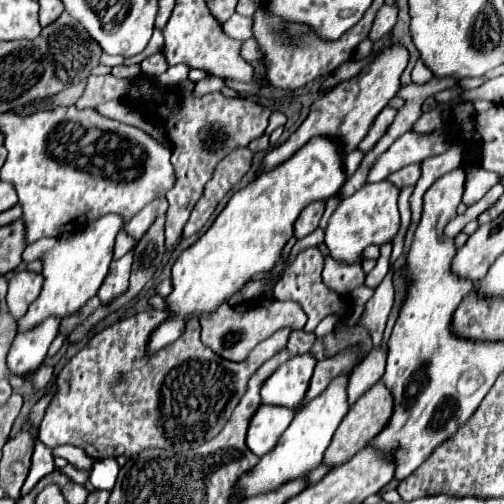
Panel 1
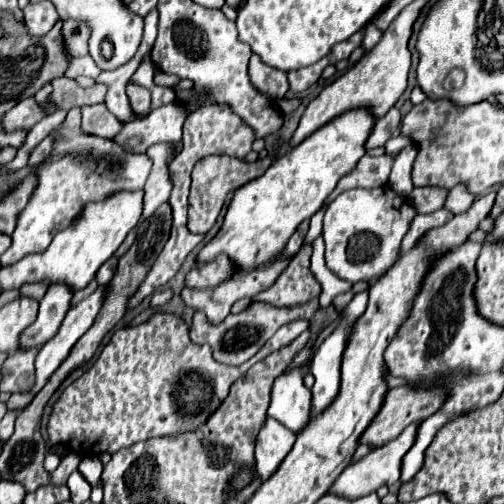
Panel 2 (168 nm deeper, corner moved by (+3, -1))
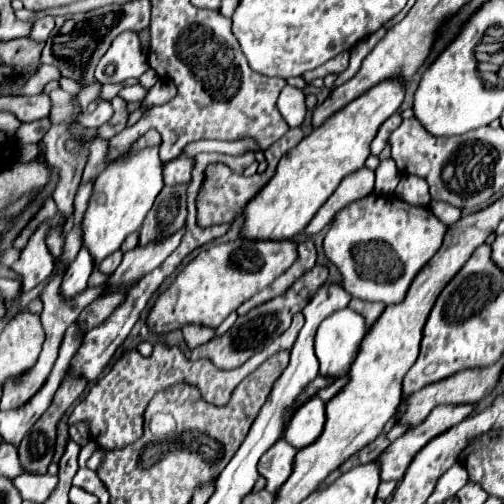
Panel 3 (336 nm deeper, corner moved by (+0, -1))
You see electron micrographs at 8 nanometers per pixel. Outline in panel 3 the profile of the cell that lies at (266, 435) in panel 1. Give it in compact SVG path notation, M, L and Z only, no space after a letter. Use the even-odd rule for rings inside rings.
M276 440L276 444L272 444L272 448L260 458L258 472L266 478L268 492L274 494L284 484L284 480L288 480L294 456L296 448L292 448L292 444L288 444L286 440Z

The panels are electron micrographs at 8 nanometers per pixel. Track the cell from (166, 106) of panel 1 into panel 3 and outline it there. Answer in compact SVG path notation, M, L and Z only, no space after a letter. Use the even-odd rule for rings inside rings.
M218 152L194 156L192 180L190 180L190 184L188 184L188 218L186 218L186 226L184 226L184 230L186 230L186 232L184 232L184 240L180 242L180 248L176 248L176 252L172 252L172 256L168 256L168 260L164 260L164 264L160 264L160 268L156 268L156 272L148 272L148 274L126 294L124 302L116 308L116 312L112 312L112 316L108 316L108 320L104 320L104 324L100 324L100 328L92 328L92 332L88 332L88 334L84 336L84 342L82 342L78 354L72 358L70 368L72 368L74 372L80 372L82 376L86 376L86 380L92 382L92 380L96 380L96 378L100 376L102 368L108 364L108 360L112 358L112 354L116 352L116 348L126 340L126 336L130 334L132 326L134 326L136 320L140 318L140 312L146 308L150 296L160 288L160 284L162 284L170 274L174 274L174 270L178 268L178 264L180 264L194 248L204 246L206 242L210 242L210 240L222 236L222 234L228 230L228 226L210 226L210 228L200 228L200 226L196 226L196 204L194 204L194 202L196 202L198 188L200 188L200 184L202 184L202 180L204 180L204 170L206 170L206 166L212 164L212 162L224 162L224 164L230 166L234 172L244 172L244 170L254 162L254 152L244 152L244 154L240 154L240 156L228 156L228 154L218 154Z

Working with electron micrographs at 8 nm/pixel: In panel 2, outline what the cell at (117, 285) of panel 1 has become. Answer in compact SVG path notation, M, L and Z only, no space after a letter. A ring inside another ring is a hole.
M113 256L113 258L109 258L101 268L99 268L99 272L97 272L97 282L99 282L99 286L101 284L107 284L111 278L113 278L113 274L115 274L115 268L117 268L117 258Z

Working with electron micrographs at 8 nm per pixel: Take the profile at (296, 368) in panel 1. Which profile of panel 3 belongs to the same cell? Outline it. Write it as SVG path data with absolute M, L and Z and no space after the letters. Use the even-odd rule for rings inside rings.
M316 396L316 400L308 400L308 404L302 404L294 414L292 420L288 420L288 428L284 428L284 438L294 448L304 448L312 444L322 428L324 428L324 402Z

